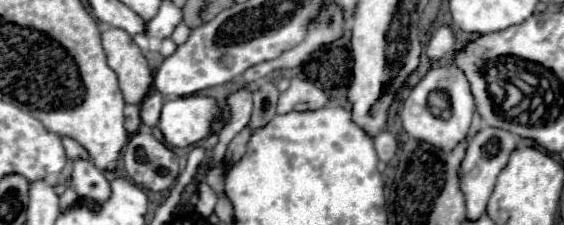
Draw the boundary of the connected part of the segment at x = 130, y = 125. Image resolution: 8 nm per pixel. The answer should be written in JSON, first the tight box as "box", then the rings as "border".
{"box":[124,104,140,134],"border":[[[128,104],[128,106],[124,108],[124,116],[126,116],[126,124],[124,124],[126,132],[128,132],[128,134],[138,132],[138,126],[140,126],[140,106]]]}

